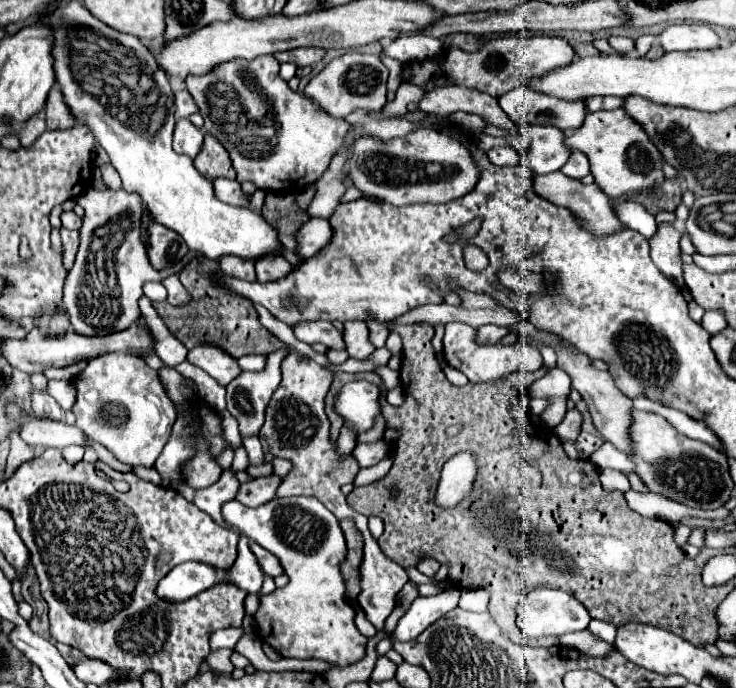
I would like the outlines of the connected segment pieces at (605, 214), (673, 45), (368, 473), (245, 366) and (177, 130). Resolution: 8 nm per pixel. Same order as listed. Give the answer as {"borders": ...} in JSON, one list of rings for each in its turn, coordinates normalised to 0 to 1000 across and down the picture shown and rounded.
{"borders":[[[[758,249],[758,251],[745,251],[745,254],[726,254],[726,278],[736,289],[742,289],[753,298],[764,298],[769,304],[777,304],[780,313],[785,313],[791,318],[791,324],[796,324],[799,336],[829,339],[829,336],[845,333],[845,324],[840,324],[840,315],[834,313],[834,307],[829,301],[829,289],[823,289],[823,283],[810,272],[810,266],[793,269],[791,263],[774,260]]],[[[918,33],[899,45],[897,65],[902,71],[970,71],[978,65],[976,48],[959,33]]],[[[531,651],[526,660],[530,661],[530,666],[527,663],[523,663],[516,670],[516,674],[511,674],[501,680],[489,682],[481,696],[480,703],[482,706],[495,706],[507,702],[508,699],[516,698],[519,693],[522,693],[530,683],[535,669],[535,660]]],[[[334,516],[323,522],[329,539],[356,539],[361,533],[361,516]]],[[[242,173],[236,185],[236,219],[245,225],[266,228],[274,217],[277,208],[277,193],[274,188],[264,185],[255,173]]]]}

